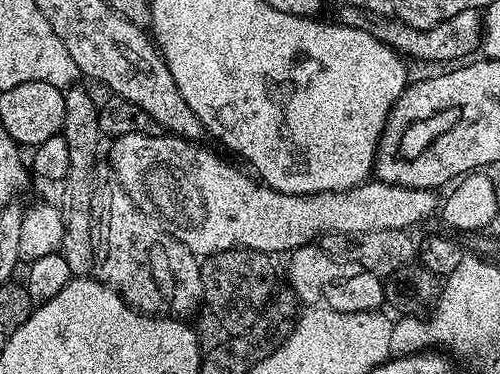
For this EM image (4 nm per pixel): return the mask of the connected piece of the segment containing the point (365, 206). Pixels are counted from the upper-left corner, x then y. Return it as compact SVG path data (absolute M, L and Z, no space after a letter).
M125 134L116 136L111 144L111 168L115 171L114 183L133 198L135 207L153 218L173 238L177 238L189 251L200 258L214 252L229 252L245 248L249 252L284 252L290 254L304 244L310 244L325 234L365 234L369 230L411 230L414 224L436 215L441 200L430 188L410 188L387 184L384 180L372 179L357 188L344 192L314 192L308 196L294 196L274 192L266 184L250 175L242 176L231 164L218 160L203 144L183 139L172 134Z

